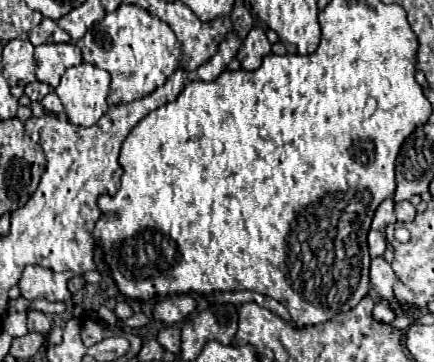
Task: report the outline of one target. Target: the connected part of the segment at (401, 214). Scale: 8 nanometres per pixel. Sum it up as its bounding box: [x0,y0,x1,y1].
[396,201,416,223]

